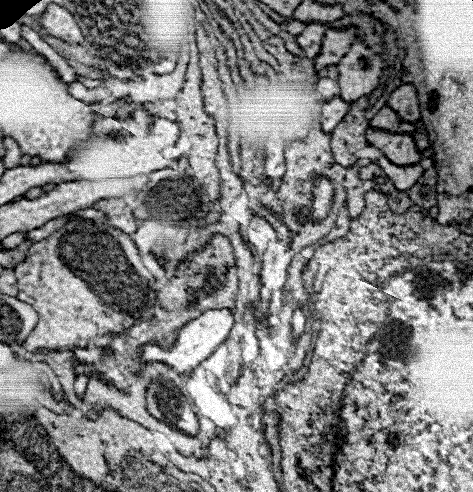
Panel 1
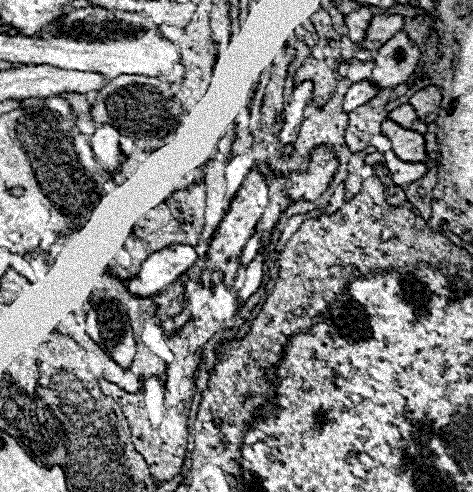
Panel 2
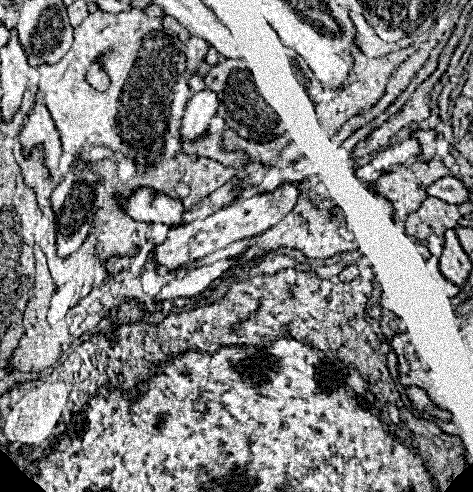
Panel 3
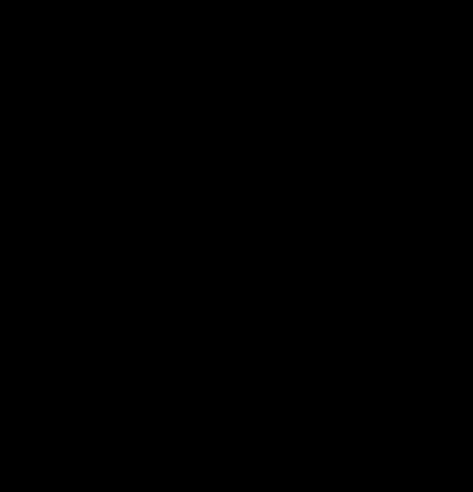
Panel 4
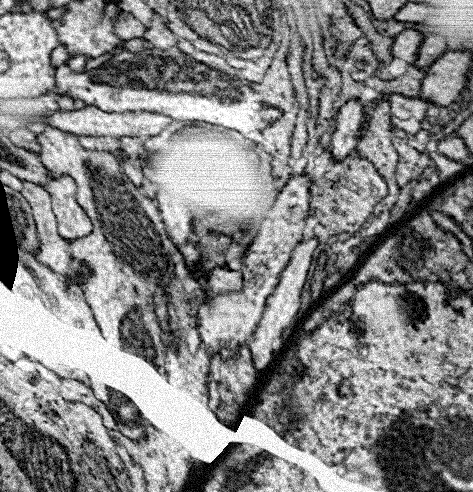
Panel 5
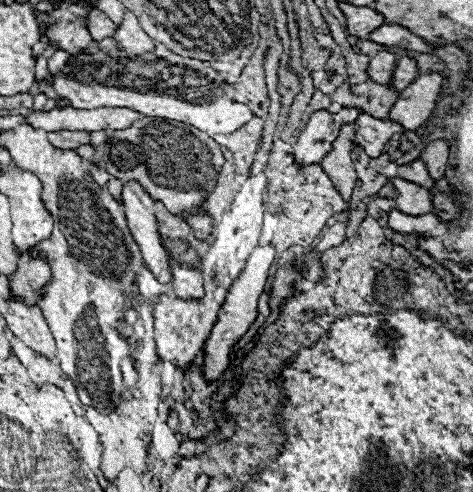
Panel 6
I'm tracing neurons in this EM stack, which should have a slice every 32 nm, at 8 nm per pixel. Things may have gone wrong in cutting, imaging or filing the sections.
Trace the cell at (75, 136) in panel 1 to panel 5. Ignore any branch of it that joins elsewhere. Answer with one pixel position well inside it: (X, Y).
(87, 30)

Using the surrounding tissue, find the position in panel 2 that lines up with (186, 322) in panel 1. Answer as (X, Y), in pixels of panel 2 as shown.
(147, 250)

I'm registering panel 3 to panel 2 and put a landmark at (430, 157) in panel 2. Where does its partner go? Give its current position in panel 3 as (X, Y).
(462, 287)

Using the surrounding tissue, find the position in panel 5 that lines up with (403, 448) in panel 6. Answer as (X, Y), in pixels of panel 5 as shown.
(431, 409)

